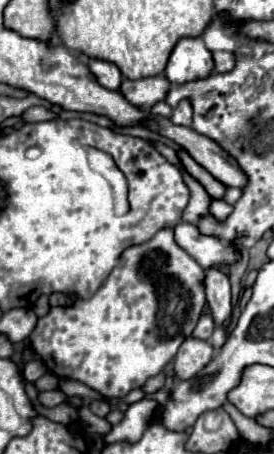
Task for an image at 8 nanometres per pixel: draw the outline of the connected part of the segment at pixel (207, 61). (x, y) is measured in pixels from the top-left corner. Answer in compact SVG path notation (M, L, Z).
M181 38L167 62L165 76L175 84L207 78L213 70L213 56L201 38Z

